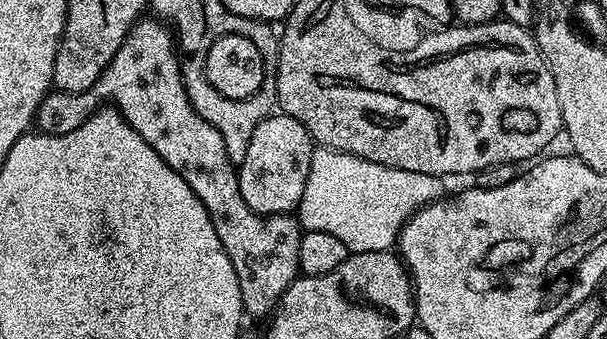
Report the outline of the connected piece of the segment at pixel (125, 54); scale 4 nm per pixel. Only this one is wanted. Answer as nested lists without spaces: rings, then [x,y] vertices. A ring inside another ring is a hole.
[[[158,18],[140,19],[127,31],[125,42],[121,42],[121,50],[113,54],[113,62],[101,74],[101,78],[89,90],[84,92],[61,92],[52,90],[41,102],[37,113],[37,124],[49,136],[69,134],[69,130],[77,130],[81,122],[85,122],[99,108],[110,102],[118,108],[120,114],[127,119],[129,126],[157,150],[157,154],[185,182],[189,182],[189,190],[201,198],[205,210],[209,210],[209,218],[213,222],[213,230],[217,230],[217,238],[221,238],[221,246],[225,246],[225,254],[229,254],[229,262],[233,262],[233,270],[237,270],[237,282],[241,286],[241,302],[243,311],[248,317],[270,317],[276,304],[285,294],[286,288],[300,275],[299,270],[299,237],[301,225],[294,215],[262,216],[249,206],[245,206],[245,198],[241,198],[239,174],[236,165],[231,163],[225,150],[225,142],[221,142],[221,134],[193,110],[187,97],[187,85],[183,83],[181,56],[173,39],[173,32],[164,21]]]

